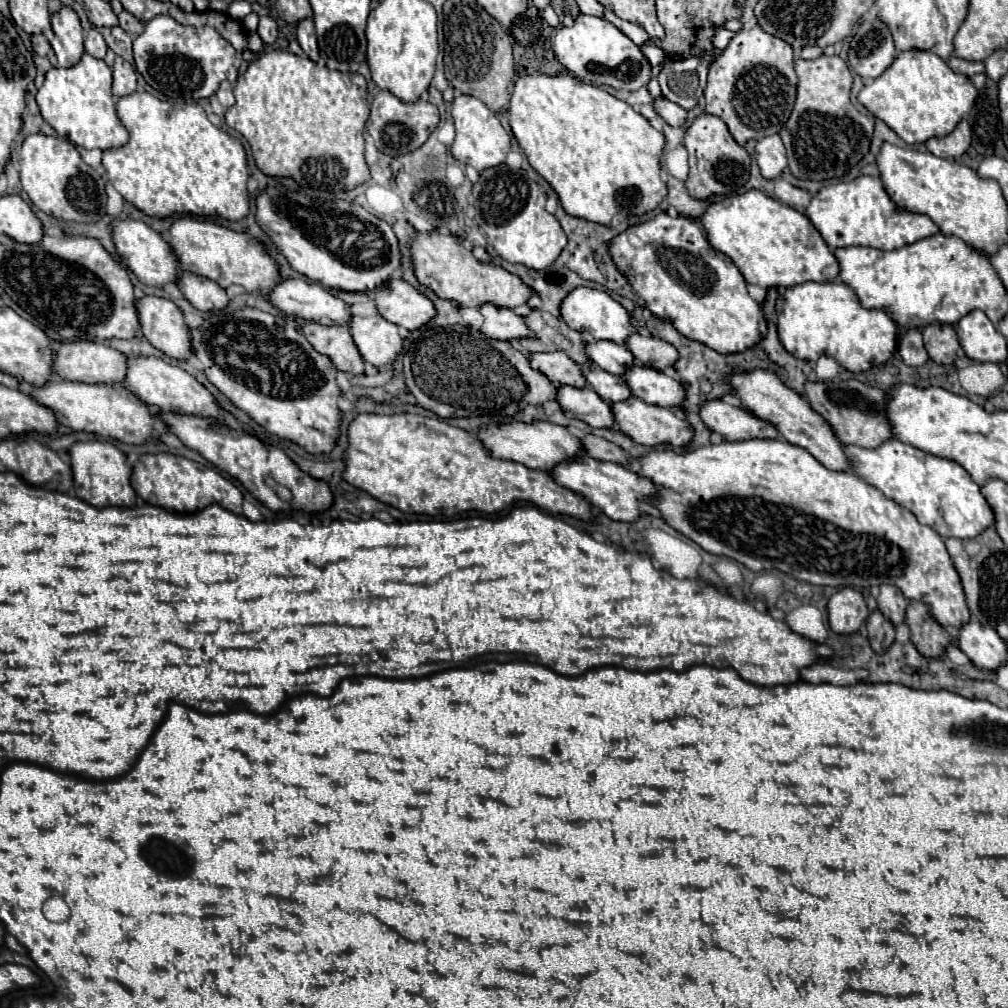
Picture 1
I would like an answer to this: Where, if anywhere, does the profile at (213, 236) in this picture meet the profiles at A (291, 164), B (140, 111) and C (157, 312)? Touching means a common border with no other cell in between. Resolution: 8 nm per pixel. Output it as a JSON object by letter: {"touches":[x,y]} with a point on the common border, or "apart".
{"A":"apart","B":{"touches":[195,216]},"C":"apart"}

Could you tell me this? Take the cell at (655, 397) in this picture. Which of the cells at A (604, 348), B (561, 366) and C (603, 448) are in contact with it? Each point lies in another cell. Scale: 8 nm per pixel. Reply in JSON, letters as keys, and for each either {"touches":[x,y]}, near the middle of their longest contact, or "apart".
{"A":{"touches":[625,368]},"B":"apart","C":"apart"}

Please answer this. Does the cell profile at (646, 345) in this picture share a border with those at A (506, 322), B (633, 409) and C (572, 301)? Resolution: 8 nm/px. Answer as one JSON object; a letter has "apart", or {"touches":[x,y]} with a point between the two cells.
{"A":"apart","B":"apart","C":{"touches":[628,336]}}

